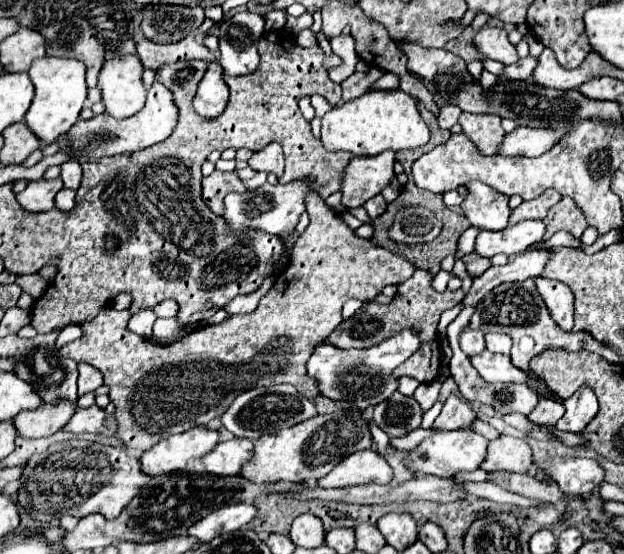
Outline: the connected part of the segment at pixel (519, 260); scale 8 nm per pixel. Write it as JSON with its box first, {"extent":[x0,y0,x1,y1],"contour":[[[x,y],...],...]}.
{"extent":[464,249,550,307],"contour":[[[542,249],[542,251],[530,251],[530,253],[516,255],[502,267],[490,267],[486,273],[482,273],[478,279],[474,279],[472,289],[464,297],[464,307],[476,305],[498,283],[524,281],[528,277],[542,275],[542,267],[546,267],[548,259],[550,259],[550,249]]]}

